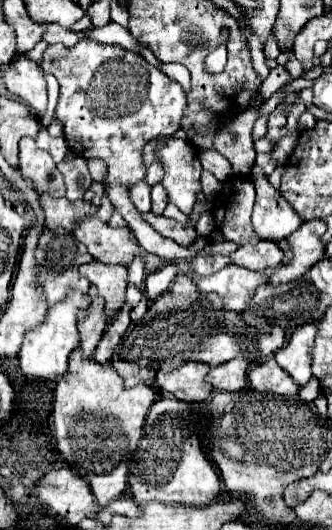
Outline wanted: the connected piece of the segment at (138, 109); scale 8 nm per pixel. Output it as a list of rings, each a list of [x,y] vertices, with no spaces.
[[[83,38],[73,48],[53,44],[51,56],[49,48],[43,54],[43,68],[49,70],[61,86],[55,118],[63,124],[67,146],[77,156],[105,160],[109,168],[105,190],[113,206],[135,232],[141,246],[147,252],[153,252],[171,262],[189,262],[191,258],[195,258],[209,244],[209,238],[197,236],[197,240],[185,248],[175,240],[163,238],[147,222],[141,220],[141,214],[135,210],[133,202],[127,196],[127,188],[143,180],[145,176],[141,158],[143,146],[157,136],[175,134],[181,128],[187,106],[181,86],[155,66],[147,64],[147,60],[139,54],[89,38]]]

